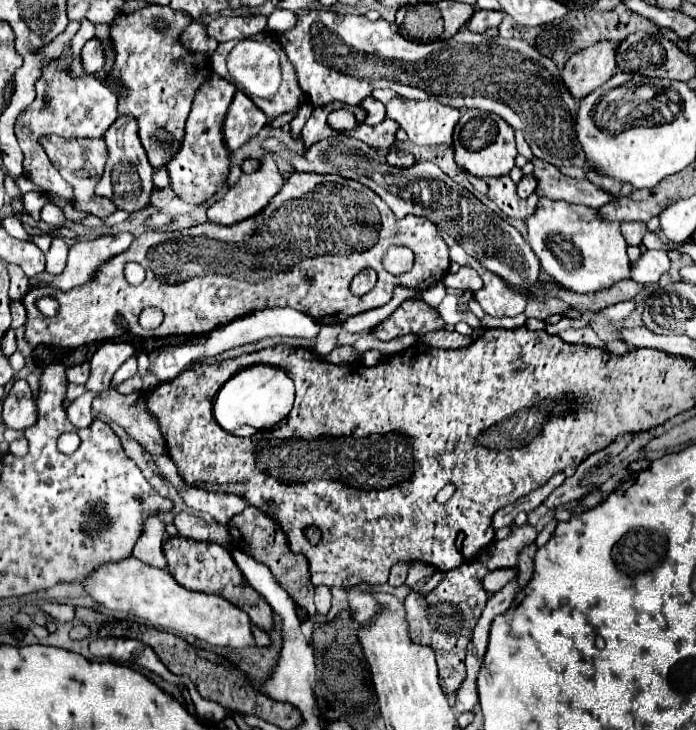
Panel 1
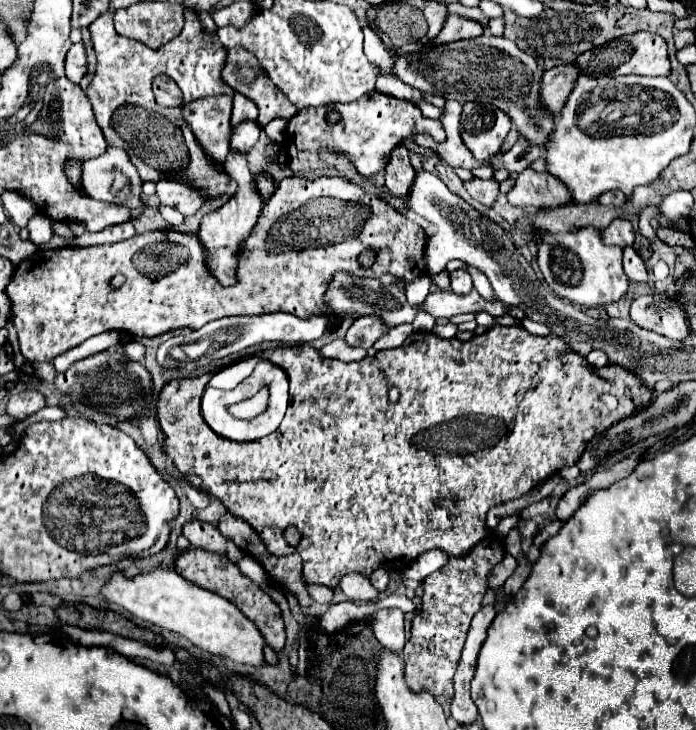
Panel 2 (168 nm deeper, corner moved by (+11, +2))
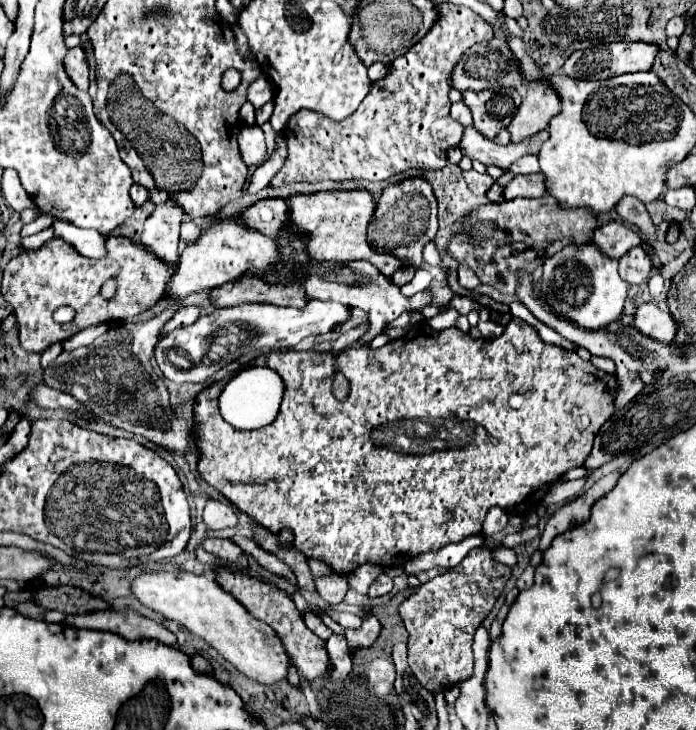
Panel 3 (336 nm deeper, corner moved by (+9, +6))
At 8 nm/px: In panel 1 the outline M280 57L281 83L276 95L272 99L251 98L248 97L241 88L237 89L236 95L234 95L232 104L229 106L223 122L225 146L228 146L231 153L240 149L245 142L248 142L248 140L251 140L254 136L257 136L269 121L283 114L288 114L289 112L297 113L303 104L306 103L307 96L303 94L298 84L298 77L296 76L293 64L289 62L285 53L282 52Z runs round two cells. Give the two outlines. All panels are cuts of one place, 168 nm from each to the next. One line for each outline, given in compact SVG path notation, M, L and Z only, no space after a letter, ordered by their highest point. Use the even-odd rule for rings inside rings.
M285 53L281 57L281 83L272 99L254 98L255 106L263 110L269 121L278 118L289 112L297 113L307 101L307 96L303 94L298 84L298 77L294 66L289 62Z
M238 88L223 122L225 146L234 153L257 136L267 123L269 118L255 106L254 98Z

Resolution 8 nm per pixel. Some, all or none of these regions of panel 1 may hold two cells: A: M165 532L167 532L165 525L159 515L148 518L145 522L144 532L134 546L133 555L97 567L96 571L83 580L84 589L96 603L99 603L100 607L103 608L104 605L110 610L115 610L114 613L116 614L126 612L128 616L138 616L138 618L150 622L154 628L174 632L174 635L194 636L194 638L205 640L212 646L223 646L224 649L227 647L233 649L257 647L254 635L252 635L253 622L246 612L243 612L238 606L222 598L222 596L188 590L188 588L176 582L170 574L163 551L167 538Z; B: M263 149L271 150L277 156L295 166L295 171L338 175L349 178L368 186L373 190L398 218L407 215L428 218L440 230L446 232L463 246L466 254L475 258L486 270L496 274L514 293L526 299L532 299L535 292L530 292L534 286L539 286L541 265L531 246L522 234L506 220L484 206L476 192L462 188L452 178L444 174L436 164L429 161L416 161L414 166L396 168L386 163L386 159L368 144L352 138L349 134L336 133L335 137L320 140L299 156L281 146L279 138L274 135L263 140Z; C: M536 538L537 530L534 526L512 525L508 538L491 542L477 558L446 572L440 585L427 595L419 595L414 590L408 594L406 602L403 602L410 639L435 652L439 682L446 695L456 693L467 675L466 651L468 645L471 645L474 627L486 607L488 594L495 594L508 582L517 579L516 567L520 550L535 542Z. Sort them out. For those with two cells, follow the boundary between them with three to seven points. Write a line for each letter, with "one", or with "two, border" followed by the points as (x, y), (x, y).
A: two, border (132, 555), (150, 565), (167, 568)
B: one
C: two, border (515, 568), (513, 566), (493, 569), (482, 581), (487, 594)

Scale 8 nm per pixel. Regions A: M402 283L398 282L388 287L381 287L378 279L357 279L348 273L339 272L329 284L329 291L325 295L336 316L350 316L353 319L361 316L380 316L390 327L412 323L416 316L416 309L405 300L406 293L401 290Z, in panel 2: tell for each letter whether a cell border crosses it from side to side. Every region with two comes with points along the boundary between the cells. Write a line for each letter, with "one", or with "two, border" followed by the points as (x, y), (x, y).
A: one

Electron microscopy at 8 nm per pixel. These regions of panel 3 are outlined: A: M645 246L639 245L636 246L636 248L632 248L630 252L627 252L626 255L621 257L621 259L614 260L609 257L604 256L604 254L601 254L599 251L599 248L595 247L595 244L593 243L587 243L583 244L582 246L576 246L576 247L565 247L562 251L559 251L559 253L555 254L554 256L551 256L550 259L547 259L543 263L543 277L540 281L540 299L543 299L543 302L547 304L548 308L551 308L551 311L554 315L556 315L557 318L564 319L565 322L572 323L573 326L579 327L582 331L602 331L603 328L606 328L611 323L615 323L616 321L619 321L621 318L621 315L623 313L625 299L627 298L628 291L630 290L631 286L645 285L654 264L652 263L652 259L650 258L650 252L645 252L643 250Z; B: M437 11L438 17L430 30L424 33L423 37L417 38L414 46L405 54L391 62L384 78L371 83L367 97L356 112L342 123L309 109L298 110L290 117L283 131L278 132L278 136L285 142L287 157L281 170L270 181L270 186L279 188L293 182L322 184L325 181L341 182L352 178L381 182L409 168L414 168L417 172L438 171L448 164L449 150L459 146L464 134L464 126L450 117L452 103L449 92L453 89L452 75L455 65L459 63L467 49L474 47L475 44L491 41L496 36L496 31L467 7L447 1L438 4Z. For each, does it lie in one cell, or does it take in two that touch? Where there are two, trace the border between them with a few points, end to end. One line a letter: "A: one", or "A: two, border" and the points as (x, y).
A: two, border (618, 261), (617, 272), (630, 286)
B: one

